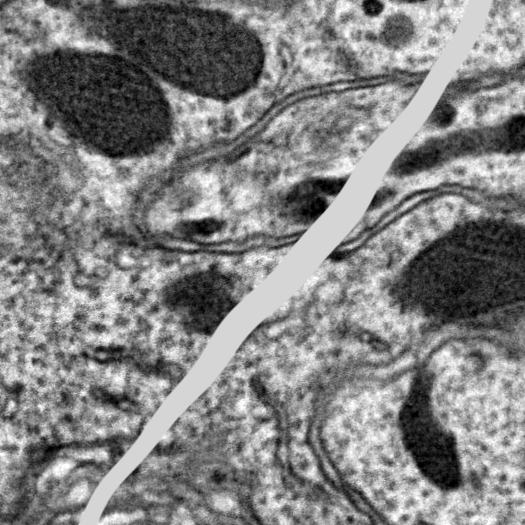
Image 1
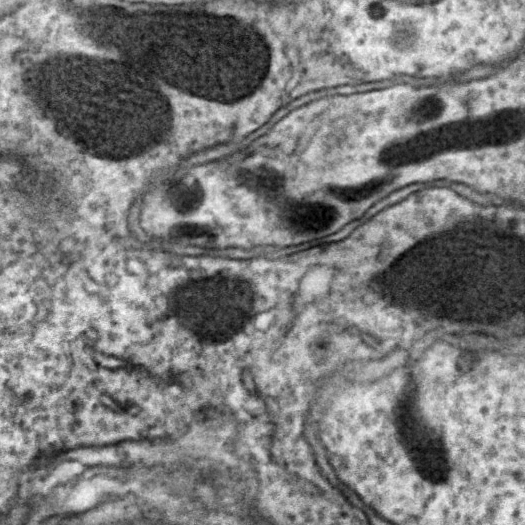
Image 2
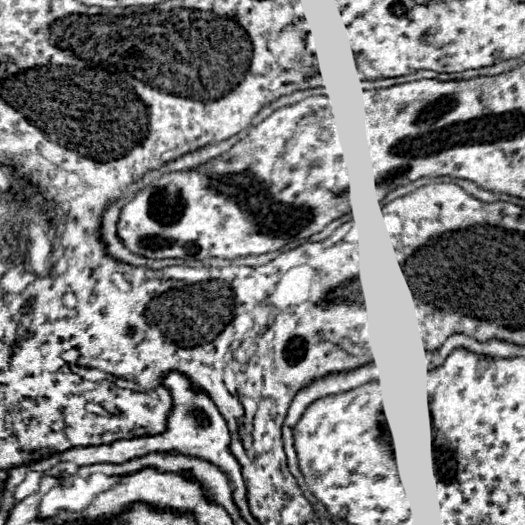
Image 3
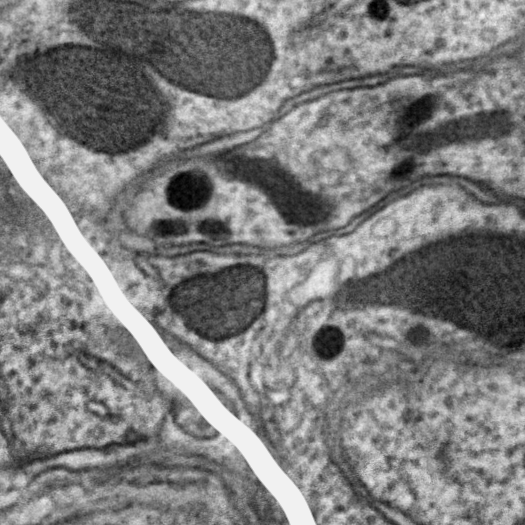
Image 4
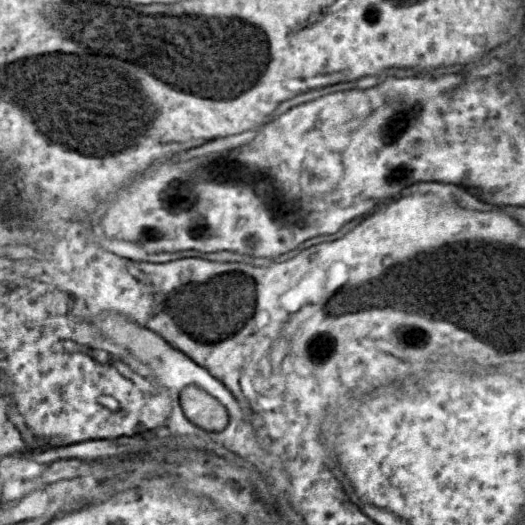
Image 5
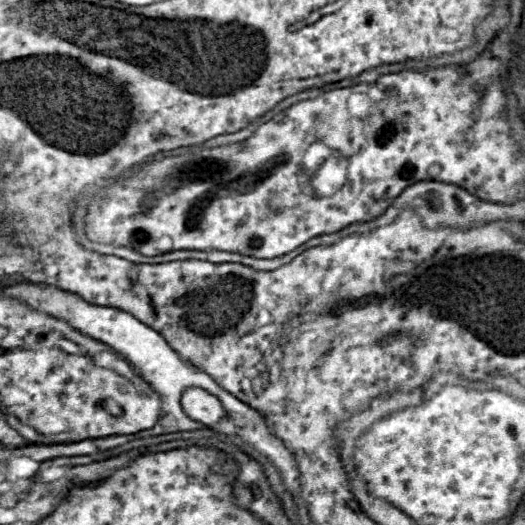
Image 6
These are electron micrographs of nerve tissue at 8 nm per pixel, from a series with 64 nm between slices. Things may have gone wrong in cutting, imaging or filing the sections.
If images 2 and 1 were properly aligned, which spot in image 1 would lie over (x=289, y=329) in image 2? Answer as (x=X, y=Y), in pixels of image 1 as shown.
(x=302, y=338)

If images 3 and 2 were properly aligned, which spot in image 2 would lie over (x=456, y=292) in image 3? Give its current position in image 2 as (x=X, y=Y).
(x=436, y=298)

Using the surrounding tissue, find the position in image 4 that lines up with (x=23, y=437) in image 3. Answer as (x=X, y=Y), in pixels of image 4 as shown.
(x=18, y=440)

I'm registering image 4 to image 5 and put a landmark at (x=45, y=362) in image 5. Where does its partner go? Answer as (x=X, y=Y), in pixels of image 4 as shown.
(x=36, y=368)

